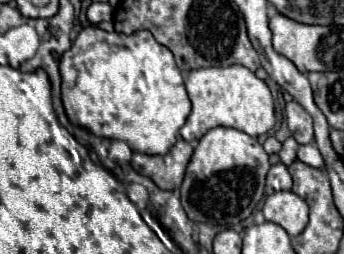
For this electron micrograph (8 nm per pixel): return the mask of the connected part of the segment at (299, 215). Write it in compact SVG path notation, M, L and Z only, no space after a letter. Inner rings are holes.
M277 191L265 199L263 215L267 221L281 225L291 237L295 237L307 227L309 205L293 191Z

